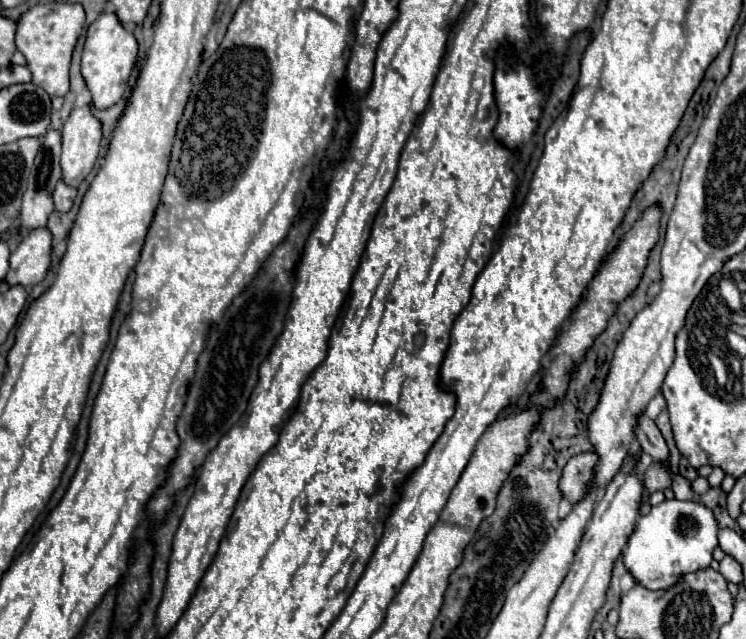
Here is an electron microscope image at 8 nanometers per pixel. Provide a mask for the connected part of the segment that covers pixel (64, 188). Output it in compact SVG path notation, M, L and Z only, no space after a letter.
M60 180L56 184L56 190L54 190L54 204L56 204L56 210L58 212L68 212L72 208L72 202L76 198L76 188L74 186L68 186L64 180Z

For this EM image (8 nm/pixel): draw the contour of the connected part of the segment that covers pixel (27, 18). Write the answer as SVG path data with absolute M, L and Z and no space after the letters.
M50 2L36 4L20 16L16 30L16 48L26 56L28 68L32 72L32 82L42 86L50 96L64 96L68 92L68 72L74 46L84 28L84 8L82 4Z

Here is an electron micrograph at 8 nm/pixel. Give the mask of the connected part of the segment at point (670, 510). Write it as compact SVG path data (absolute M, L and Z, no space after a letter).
M664 500L646 516L640 516L624 548L624 564L638 584L648 590L666 590L684 574L710 566L712 550L718 546L718 522L712 510L692 500Z

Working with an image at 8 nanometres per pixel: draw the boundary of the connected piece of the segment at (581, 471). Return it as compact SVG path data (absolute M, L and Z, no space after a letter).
M584 452L568 460L568 464L562 470L560 490L570 502L580 502L588 494L588 486L594 478L596 464L598 464L596 452Z

